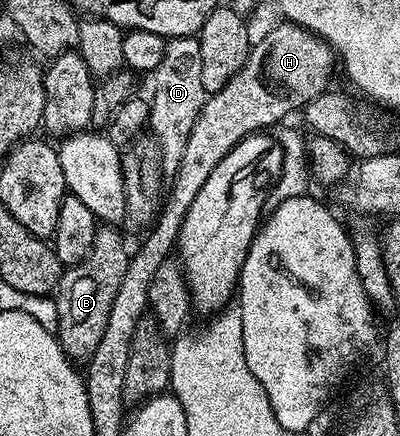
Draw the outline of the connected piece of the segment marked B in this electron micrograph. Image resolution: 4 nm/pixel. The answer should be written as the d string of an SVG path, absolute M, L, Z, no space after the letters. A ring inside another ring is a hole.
M115 226L96 227L93 244L89 254L79 264L70 265L59 279L59 286L53 293L59 323L57 339L63 347L63 353L72 362L86 362L97 350L101 334L105 334L105 322L109 322L109 309L113 306L113 297L129 259L129 248L123 245L123 236Z

